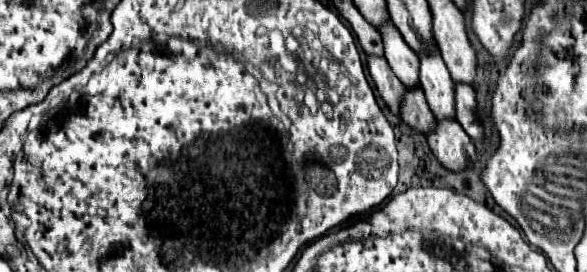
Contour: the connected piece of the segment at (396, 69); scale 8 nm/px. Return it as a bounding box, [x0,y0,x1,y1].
[379,21,419,87]

